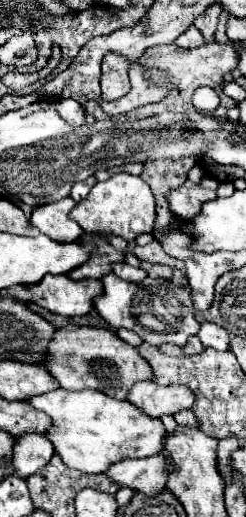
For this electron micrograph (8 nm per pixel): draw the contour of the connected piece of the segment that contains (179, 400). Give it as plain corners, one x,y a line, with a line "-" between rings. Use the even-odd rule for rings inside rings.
152,380
134,384
126,398
154,418
164,414
172,416
182,408
190,408
194,402
194,394
186,386
158,386

